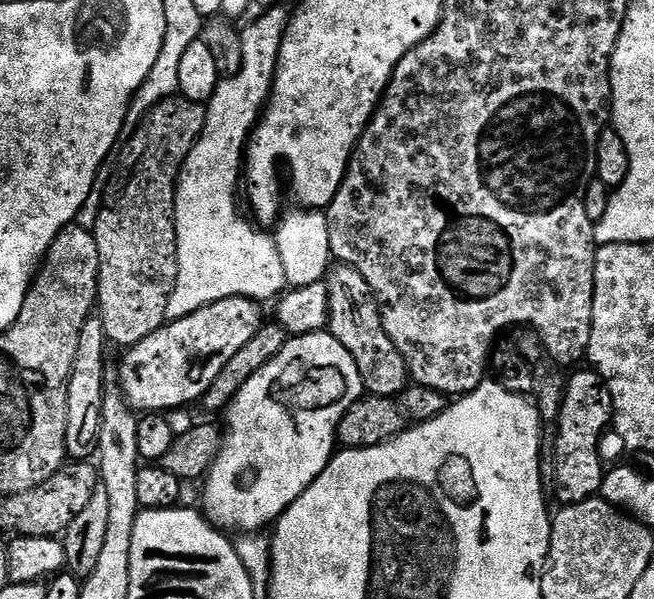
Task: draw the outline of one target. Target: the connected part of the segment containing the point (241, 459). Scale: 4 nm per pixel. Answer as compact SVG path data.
M323 330L304 335L293 335L289 338L286 346L282 346L278 355L270 362L266 362L266 366L262 366L262 370L258 370L258 374L254 374L254 378L250 378L250 382L246 382L246 386L242 386L242 390L238 390L238 394L226 406L226 411L223 413L225 425L223 424L222 428L220 452L216 455L216 463L213 464L203 481L205 484L202 512L206 519L221 530L237 528L235 531L240 534L259 533L268 523L269 527L273 522L279 520L280 515L315 482L318 474L322 474L322 470L326 470L326 466L332 461L338 448L338 433L342 418L348 413L350 406L354 406L354 402L358 402L363 395L365 395L365 391L362 374L350 354L350 350L346 350L346 346L342 346L342 342L338 342L338 338L334 338L331 332Z

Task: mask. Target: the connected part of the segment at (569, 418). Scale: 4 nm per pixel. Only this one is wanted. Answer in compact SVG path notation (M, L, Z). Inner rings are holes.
M595 370L576 372L567 381L560 420L556 424L556 496L561 505L593 499L604 484L606 465L600 461L600 435L612 424L612 399L608 386Z

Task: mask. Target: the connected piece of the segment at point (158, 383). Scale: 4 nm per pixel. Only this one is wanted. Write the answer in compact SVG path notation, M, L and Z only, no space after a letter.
M245 296L222 298L181 320L168 320L154 334L131 345L118 365L124 398L140 414L168 414L171 408L203 401L226 362L258 334L261 305Z

